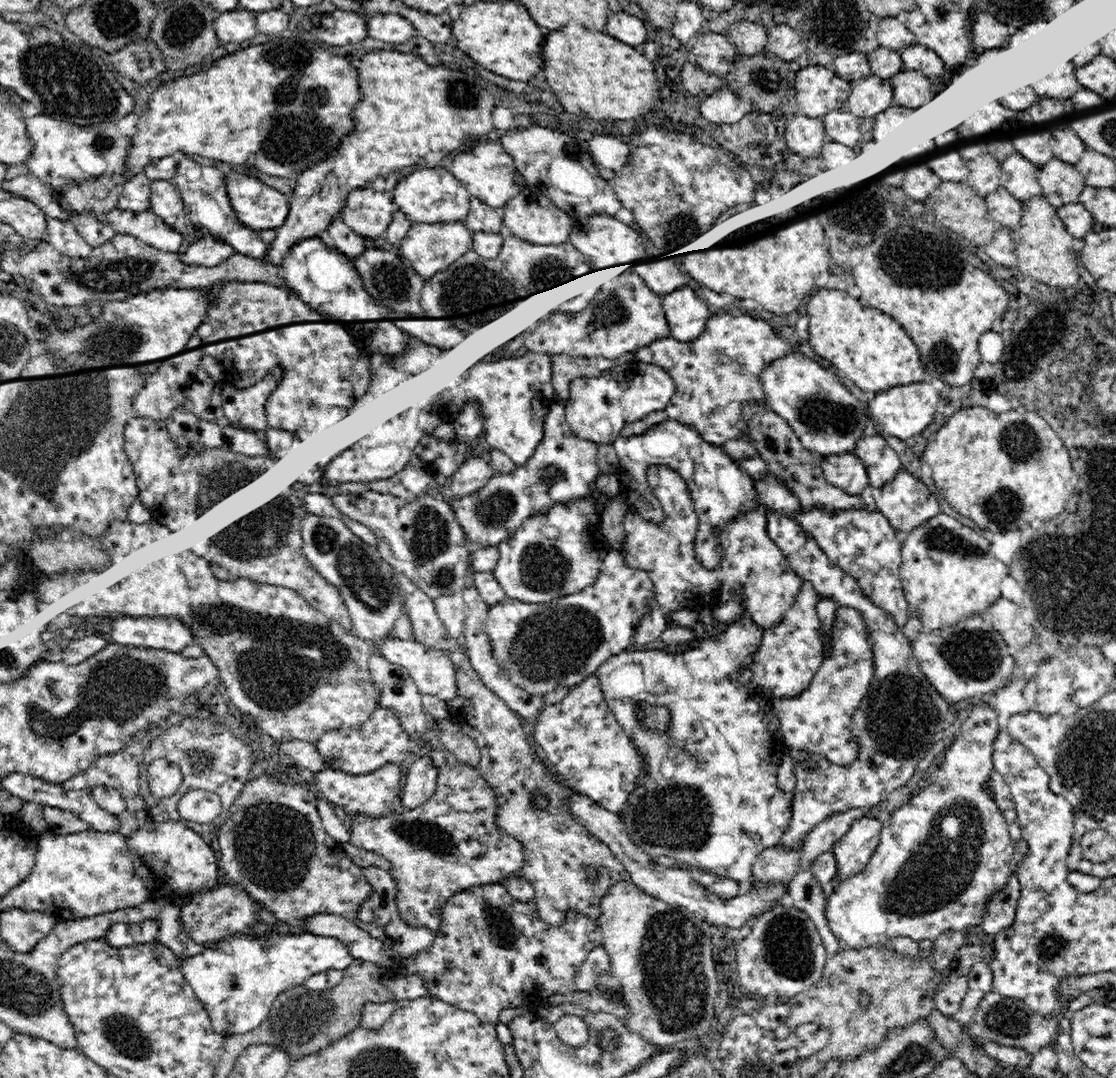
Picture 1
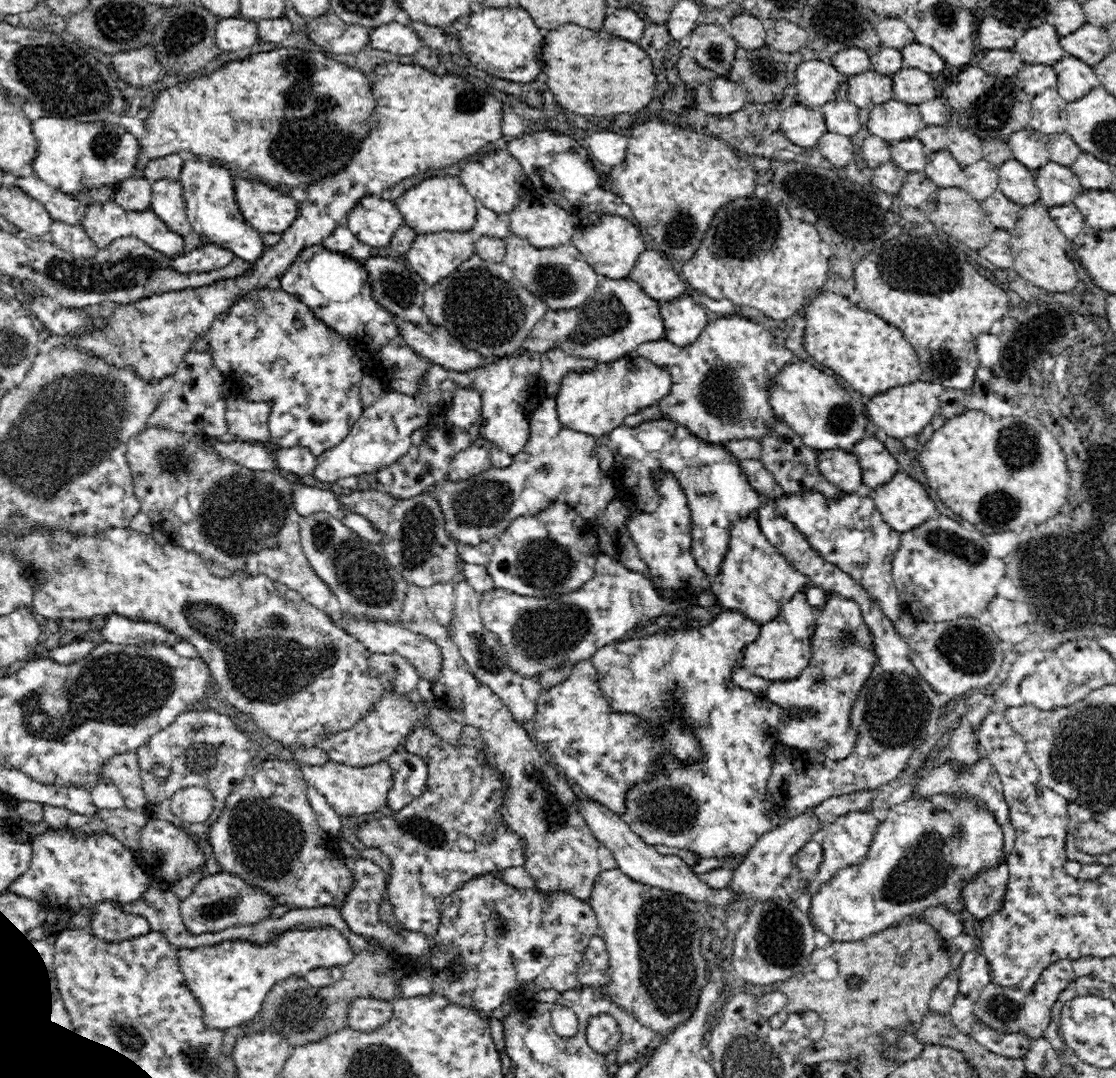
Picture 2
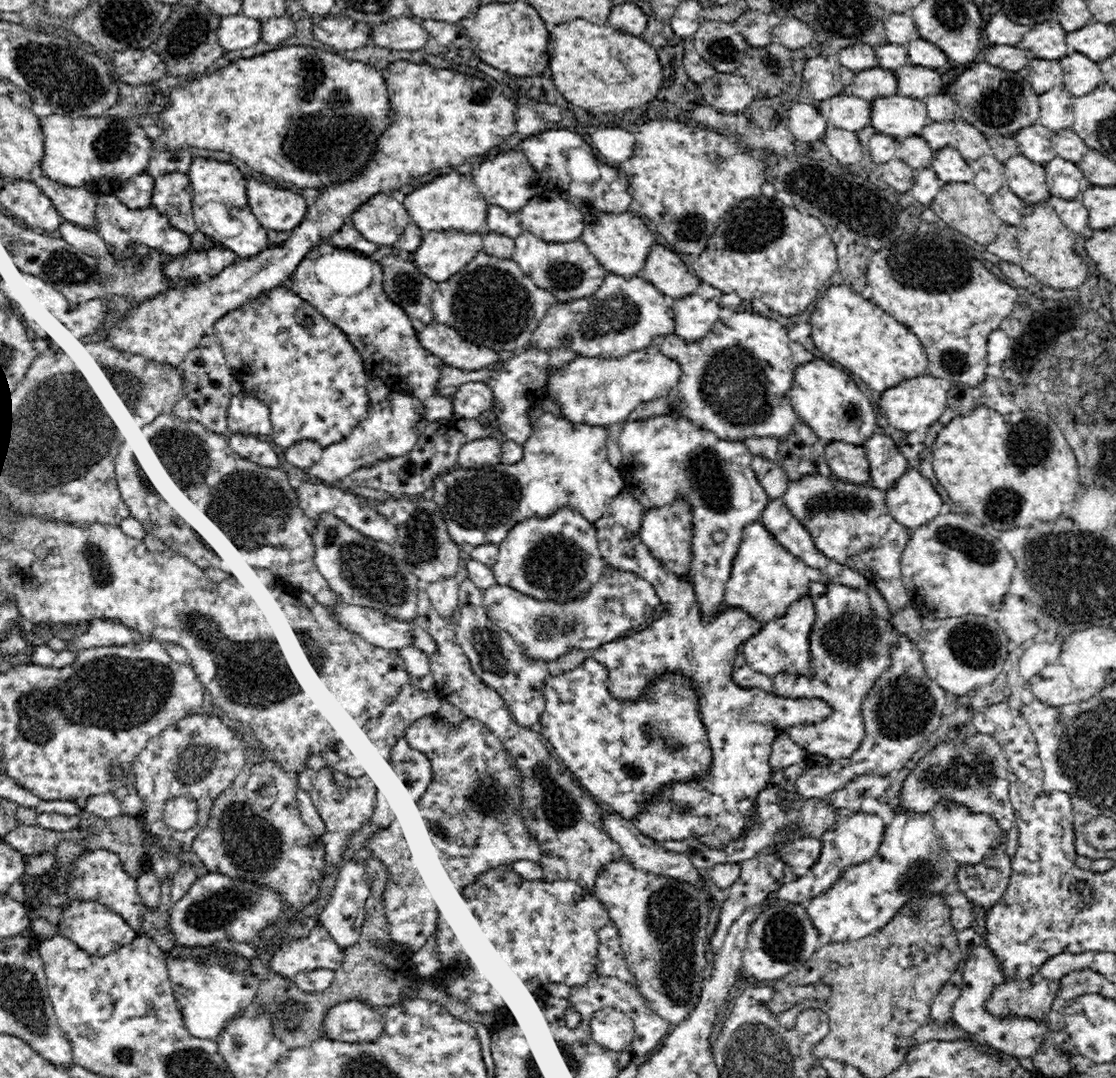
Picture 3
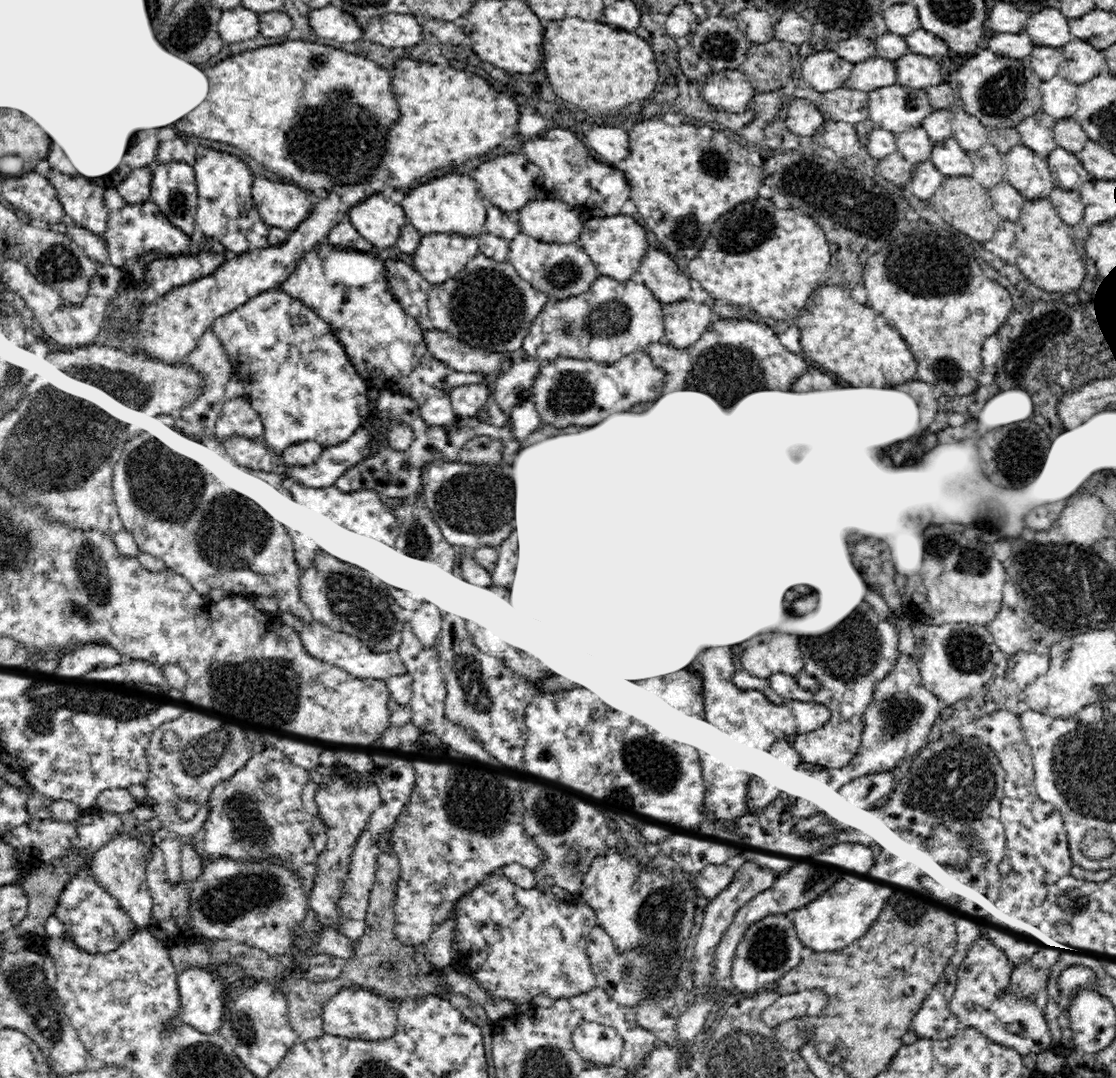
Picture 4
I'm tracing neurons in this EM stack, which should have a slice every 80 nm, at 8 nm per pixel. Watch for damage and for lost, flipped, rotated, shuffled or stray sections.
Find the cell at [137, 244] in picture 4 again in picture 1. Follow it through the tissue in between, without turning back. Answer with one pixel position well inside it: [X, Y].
[97, 229]

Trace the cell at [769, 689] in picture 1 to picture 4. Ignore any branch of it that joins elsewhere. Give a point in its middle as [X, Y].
[774, 650]

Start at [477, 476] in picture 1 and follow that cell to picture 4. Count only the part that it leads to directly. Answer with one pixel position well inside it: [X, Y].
[482, 451]

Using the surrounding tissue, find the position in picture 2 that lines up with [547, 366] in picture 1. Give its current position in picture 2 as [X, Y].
[544, 363]

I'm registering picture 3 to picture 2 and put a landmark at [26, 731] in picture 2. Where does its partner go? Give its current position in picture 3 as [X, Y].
[18, 736]

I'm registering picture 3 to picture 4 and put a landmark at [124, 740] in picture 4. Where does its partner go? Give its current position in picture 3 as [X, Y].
[119, 747]

